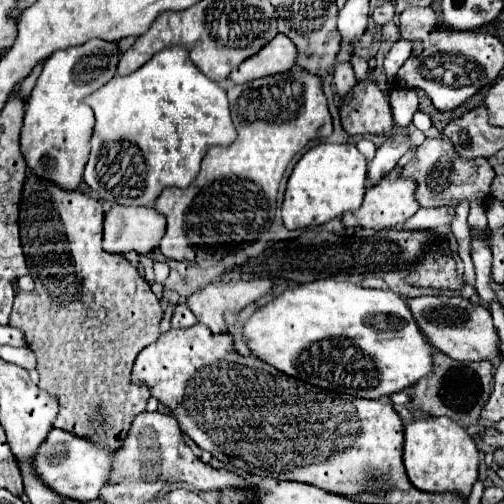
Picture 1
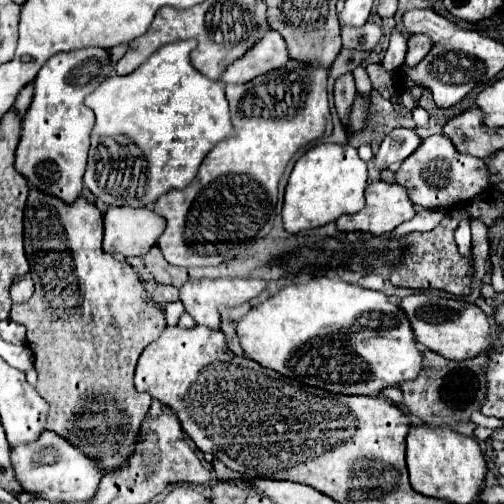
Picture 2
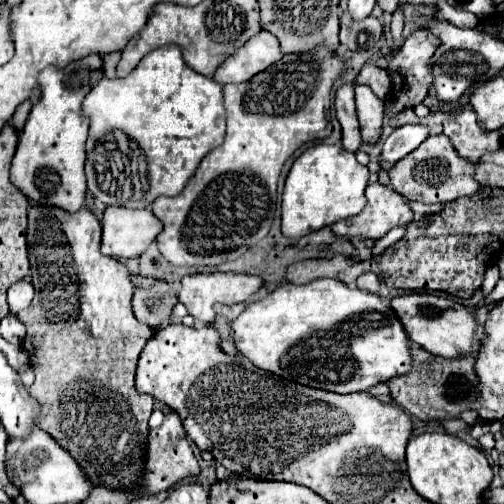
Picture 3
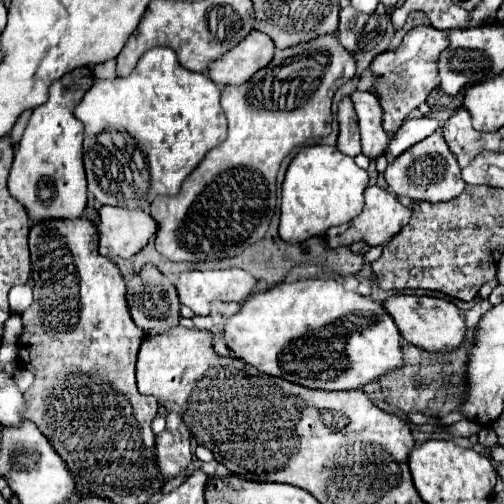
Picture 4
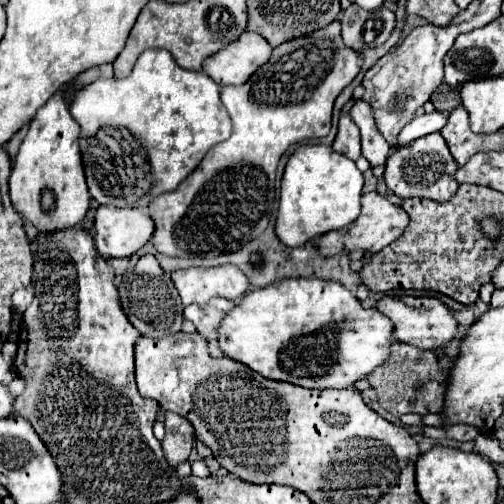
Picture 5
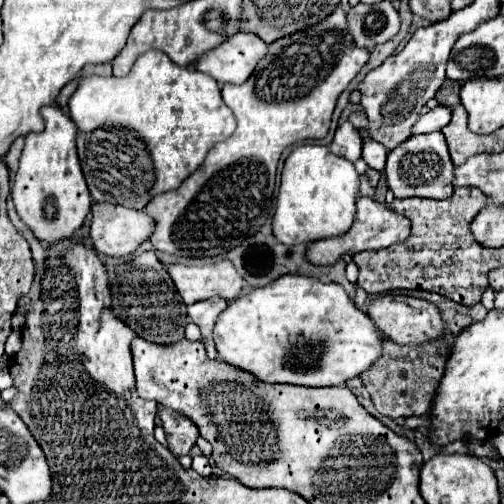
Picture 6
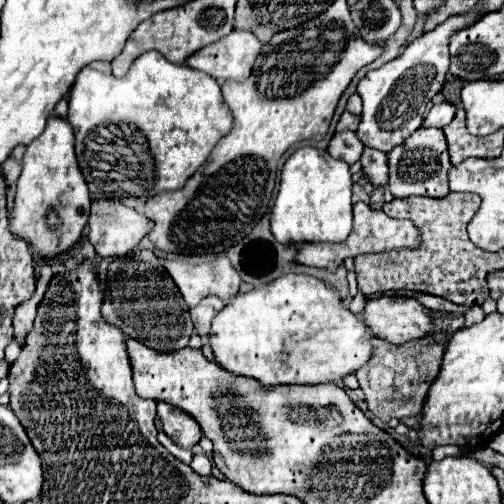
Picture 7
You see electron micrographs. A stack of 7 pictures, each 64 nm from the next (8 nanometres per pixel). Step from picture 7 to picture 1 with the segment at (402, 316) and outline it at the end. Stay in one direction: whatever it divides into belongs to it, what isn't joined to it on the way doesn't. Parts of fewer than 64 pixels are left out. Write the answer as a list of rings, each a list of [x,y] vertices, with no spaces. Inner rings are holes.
[[[420,296],[420,298],[408,298],[408,308],[428,340],[430,346],[440,350],[442,354],[450,356],[452,360],[464,360],[464,362],[474,362],[474,360],[496,360],[500,352],[500,342],[496,336],[496,328],[492,324],[492,316],[488,308],[474,304],[466,298],[460,296]]]

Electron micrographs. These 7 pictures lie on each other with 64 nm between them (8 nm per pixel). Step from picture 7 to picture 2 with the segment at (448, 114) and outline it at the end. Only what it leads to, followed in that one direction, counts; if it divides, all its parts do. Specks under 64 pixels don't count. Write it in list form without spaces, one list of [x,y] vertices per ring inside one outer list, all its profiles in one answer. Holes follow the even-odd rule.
[[[394,128],[382,142],[380,152],[376,156],[376,168],[384,170],[402,158],[410,156],[418,146],[422,138],[416,132],[416,128]]]

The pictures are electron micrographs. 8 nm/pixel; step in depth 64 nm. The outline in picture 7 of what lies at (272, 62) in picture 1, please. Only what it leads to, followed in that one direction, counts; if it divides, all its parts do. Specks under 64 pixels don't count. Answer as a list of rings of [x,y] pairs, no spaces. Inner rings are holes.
[[[232,30],[222,40],[186,58],[186,64],[210,74],[220,84],[226,80],[246,80],[260,54],[262,42],[248,30]]]

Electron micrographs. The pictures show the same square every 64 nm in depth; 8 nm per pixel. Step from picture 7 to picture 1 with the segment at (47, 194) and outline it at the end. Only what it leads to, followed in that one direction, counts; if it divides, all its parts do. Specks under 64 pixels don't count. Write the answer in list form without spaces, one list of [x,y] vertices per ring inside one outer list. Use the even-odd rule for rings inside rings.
[[[88,40],[82,46],[66,48],[54,52],[42,68],[42,74],[38,76],[38,82],[32,90],[32,96],[26,102],[26,112],[24,112],[24,126],[22,126],[22,136],[20,136],[20,152],[22,158],[26,160],[26,166],[30,172],[42,180],[52,182],[54,186],[62,190],[76,190],[82,182],[82,172],[88,162],[88,152],[90,152],[90,136],[94,128],[94,112],[90,106],[84,104],[84,98],[92,92],[96,92],[102,84],[106,84],[114,74],[118,66],[118,46],[114,42],[104,42],[104,40]]]

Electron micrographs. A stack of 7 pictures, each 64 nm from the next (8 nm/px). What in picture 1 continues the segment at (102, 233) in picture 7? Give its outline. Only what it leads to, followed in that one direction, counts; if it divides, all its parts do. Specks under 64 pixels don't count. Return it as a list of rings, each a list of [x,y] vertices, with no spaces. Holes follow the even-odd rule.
[[[114,204],[104,220],[104,250],[150,254],[166,232],[166,218],[146,206]]]

